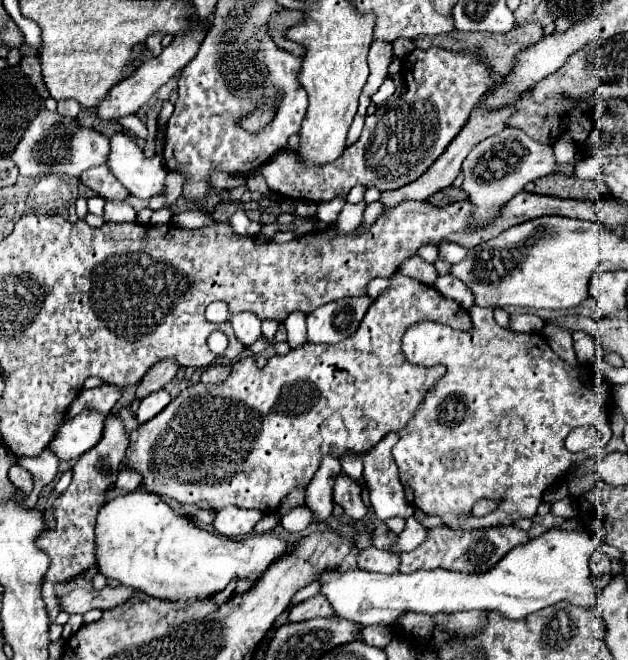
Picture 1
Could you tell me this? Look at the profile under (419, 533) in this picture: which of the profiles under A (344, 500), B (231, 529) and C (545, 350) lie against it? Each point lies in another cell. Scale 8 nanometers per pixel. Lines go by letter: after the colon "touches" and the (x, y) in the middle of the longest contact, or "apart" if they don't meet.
A: apart
B: apart
C: touches (423, 525)

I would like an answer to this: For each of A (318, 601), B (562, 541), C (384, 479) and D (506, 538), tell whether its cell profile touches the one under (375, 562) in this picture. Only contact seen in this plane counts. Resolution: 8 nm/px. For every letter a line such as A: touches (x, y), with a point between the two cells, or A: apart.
A: apart
B: touches (376, 571)
C: apart
D: touches (398, 564)

